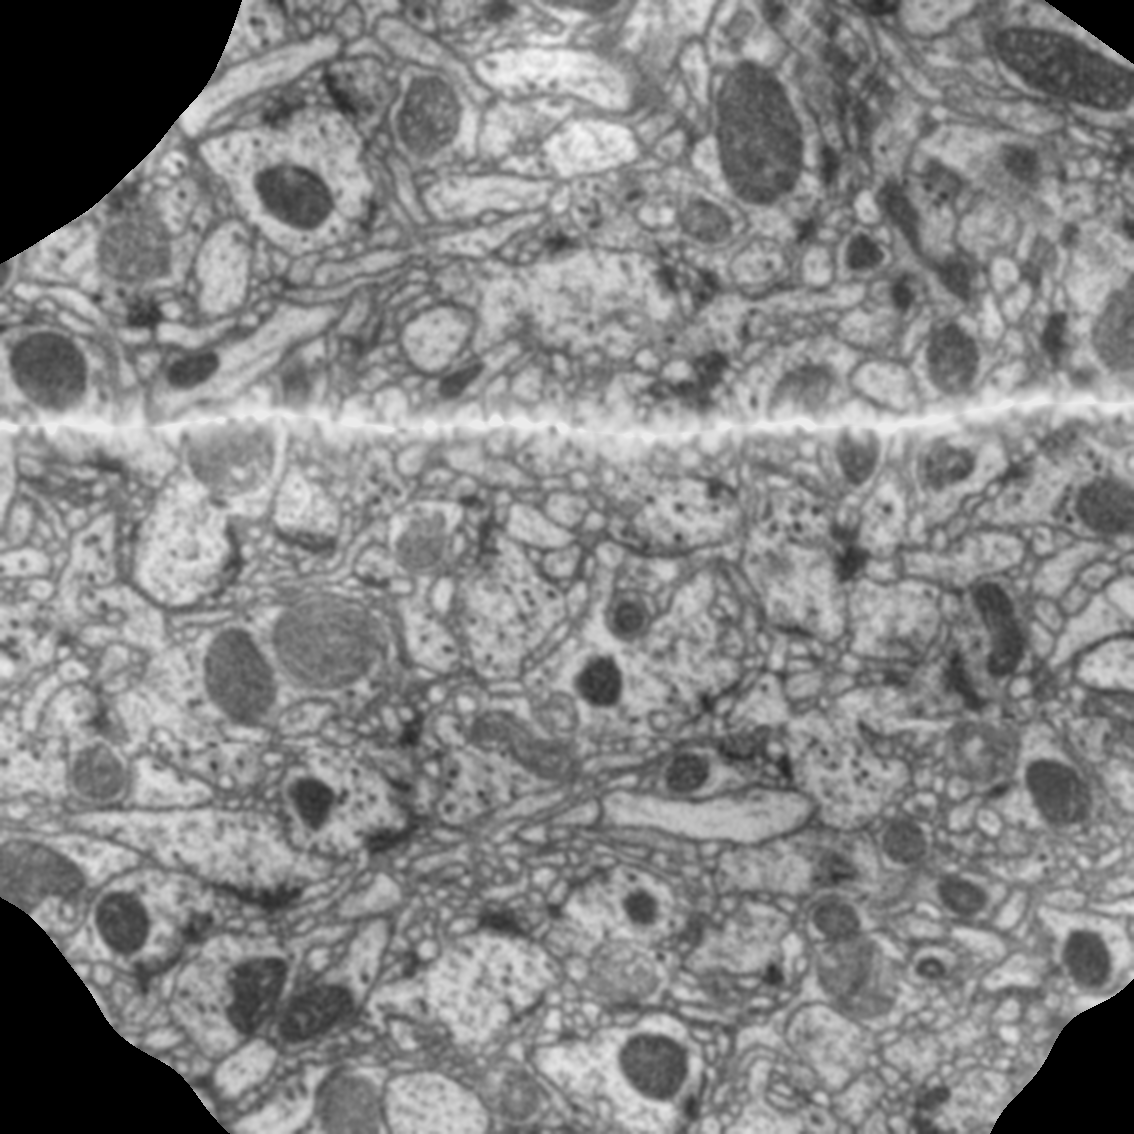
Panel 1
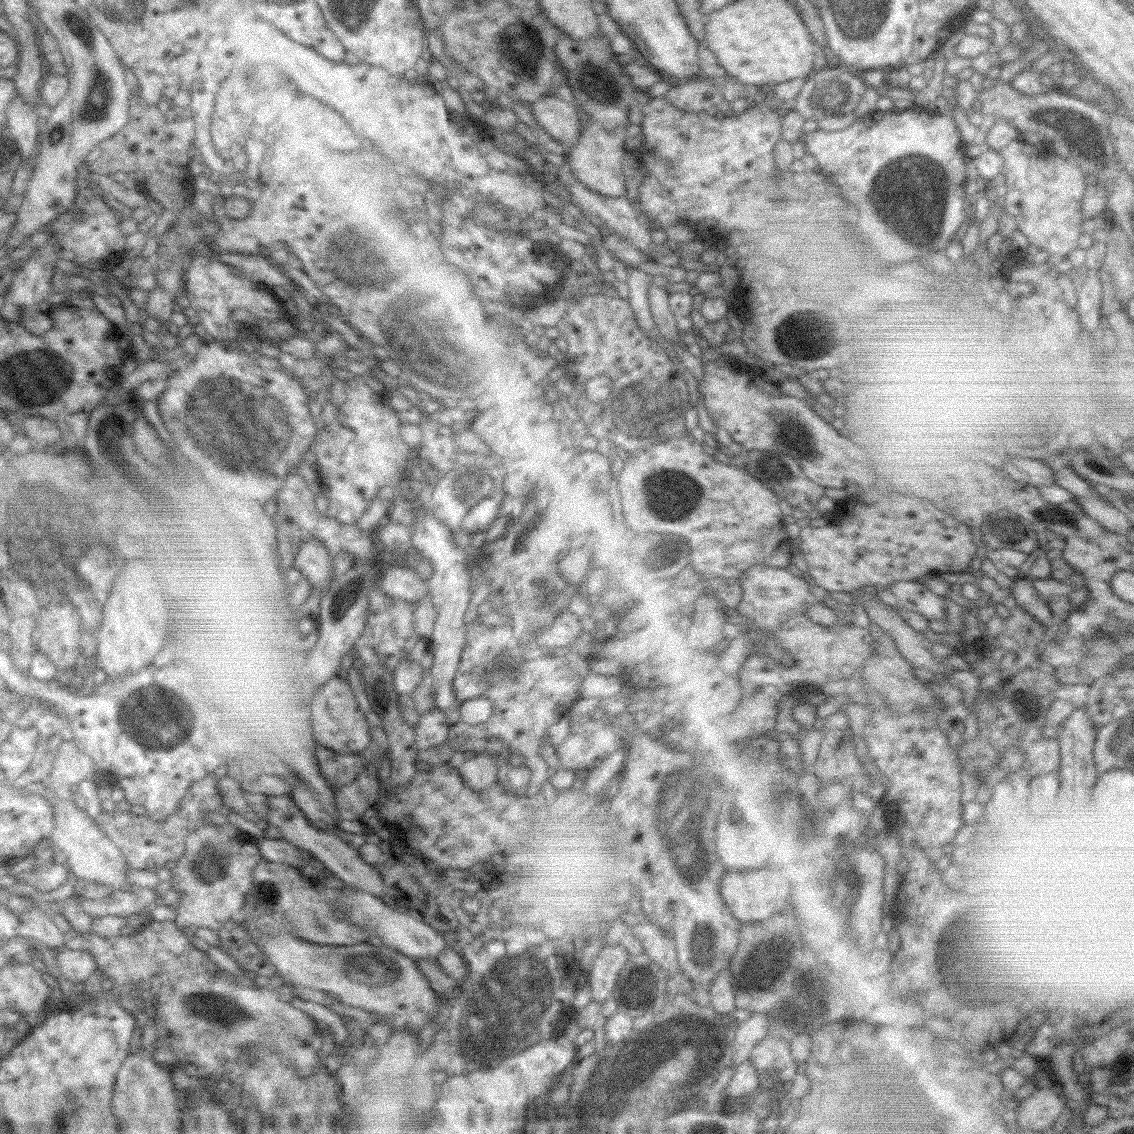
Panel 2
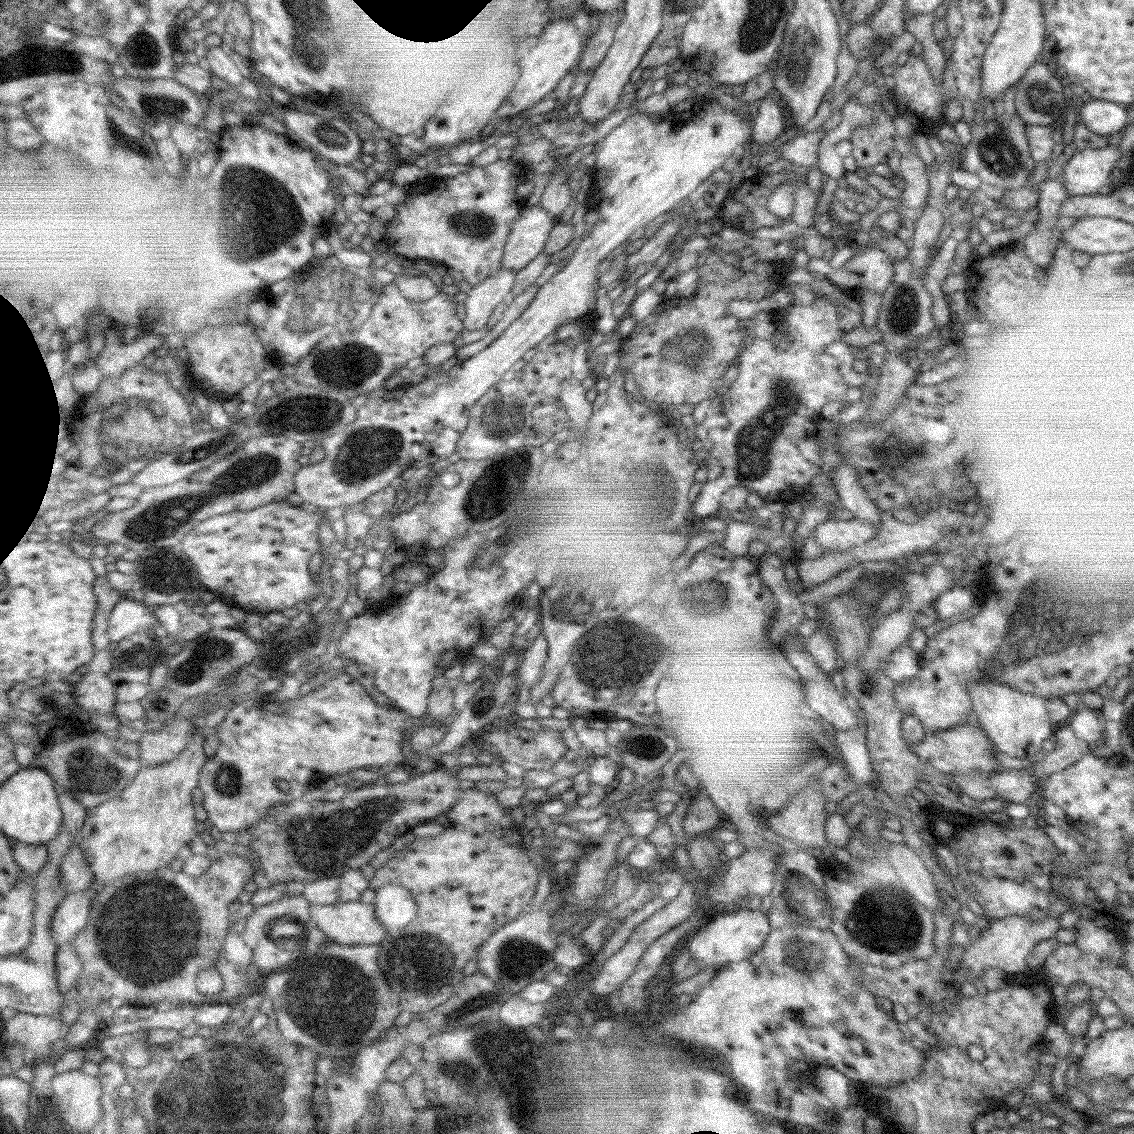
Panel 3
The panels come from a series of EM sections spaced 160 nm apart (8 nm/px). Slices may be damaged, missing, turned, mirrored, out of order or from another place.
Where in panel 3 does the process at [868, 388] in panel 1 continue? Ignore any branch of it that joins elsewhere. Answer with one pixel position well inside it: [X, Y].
[345, 923]

